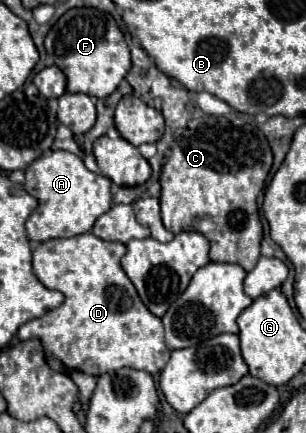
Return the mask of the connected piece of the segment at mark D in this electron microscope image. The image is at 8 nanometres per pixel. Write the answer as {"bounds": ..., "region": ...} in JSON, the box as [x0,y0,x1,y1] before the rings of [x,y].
{"bounds":[17,233,169,377],"region":[[[83,233],[71,239],[51,239],[41,243],[33,251],[33,273],[47,289],[61,291],[65,295],[65,301],[61,307],[47,311],[43,317],[21,325],[17,337],[21,341],[41,339],[43,351],[49,359],[59,359],[65,367],[95,377],[109,371],[117,371],[121,367],[143,369],[153,375],[163,371],[169,359],[169,349],[163,341],[163,323],[143,305],[135,285],[121,269],[121,257],[125,253],[127,249],[123,243],[107,243],[97,239],[93,233]]]}

